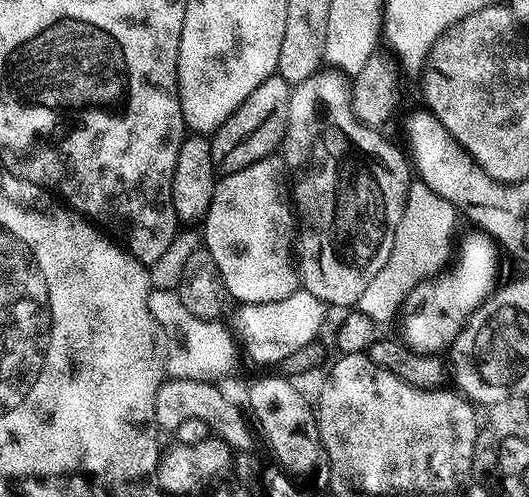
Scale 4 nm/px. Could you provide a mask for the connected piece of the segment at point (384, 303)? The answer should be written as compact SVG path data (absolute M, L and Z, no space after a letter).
M415 180L406 196L400 223L396 223L392 255L388 255L388 263L380 267L376 279L372 279L372 283L368 283L364 290L364 295L360 295L357 312L364 314L378 327L388 324L393 317L395 320L406 304L406 296L422 282L438 276L447 268L456 245L454 228L458 225L458 216L459 210L451 201L432 191L425 181Z

